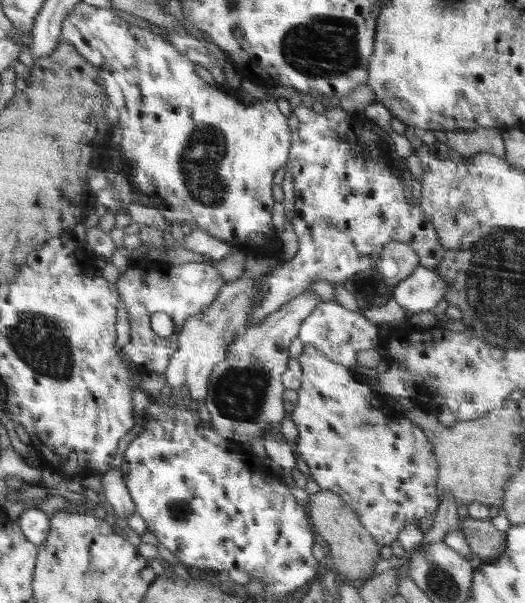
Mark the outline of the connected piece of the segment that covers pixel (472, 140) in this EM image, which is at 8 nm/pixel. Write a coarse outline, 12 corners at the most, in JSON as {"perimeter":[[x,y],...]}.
{"perimeter":[[494,128],[436,130],[438,140],[465,158],[488,152],[505,159]]}

